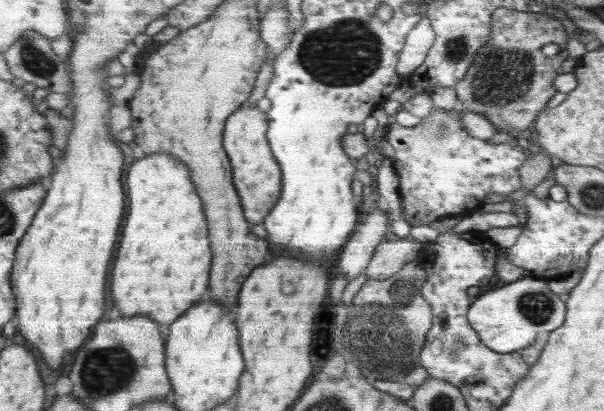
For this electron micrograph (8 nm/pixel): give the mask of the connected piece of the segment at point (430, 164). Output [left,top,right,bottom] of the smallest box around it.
[386,107,528,227]

